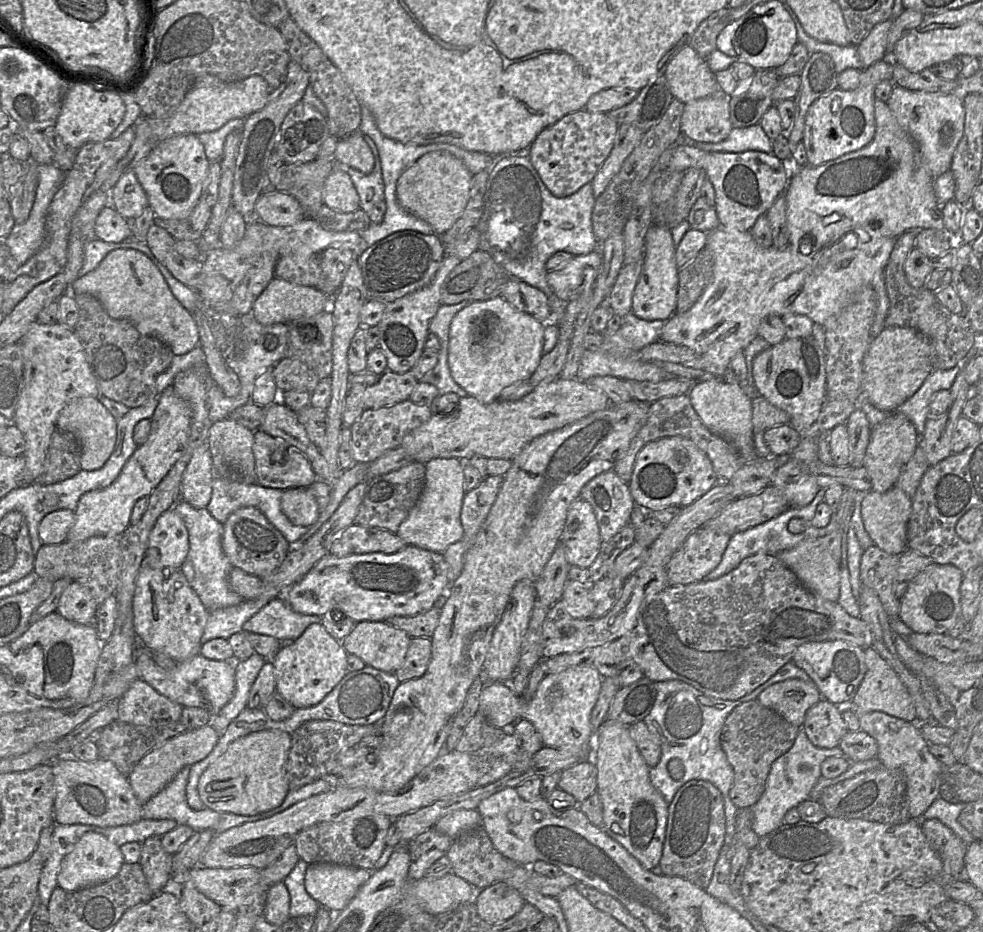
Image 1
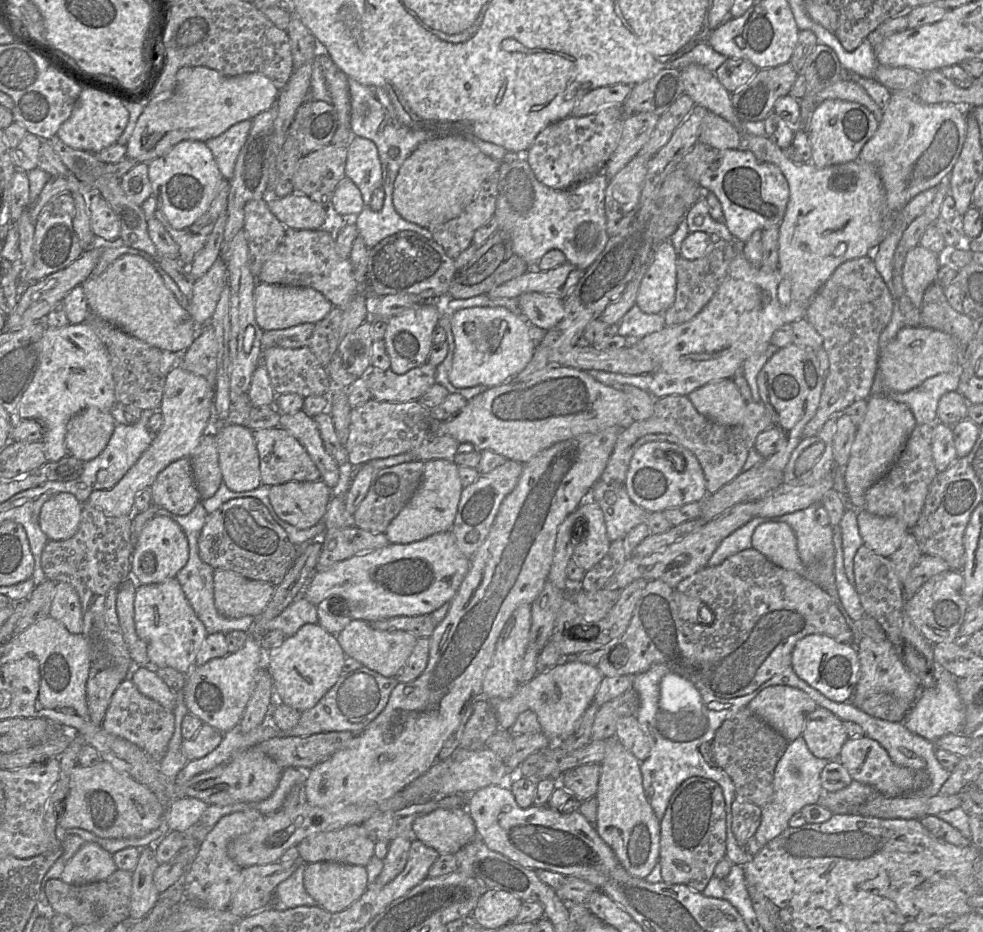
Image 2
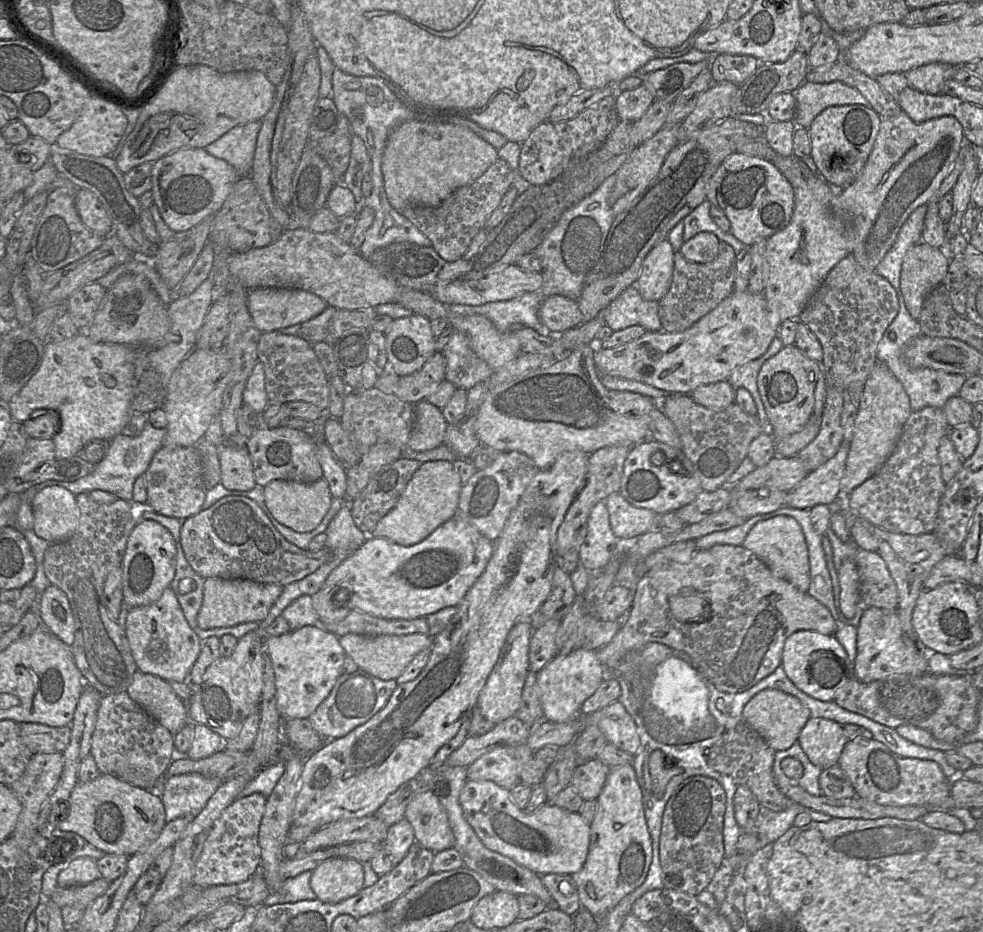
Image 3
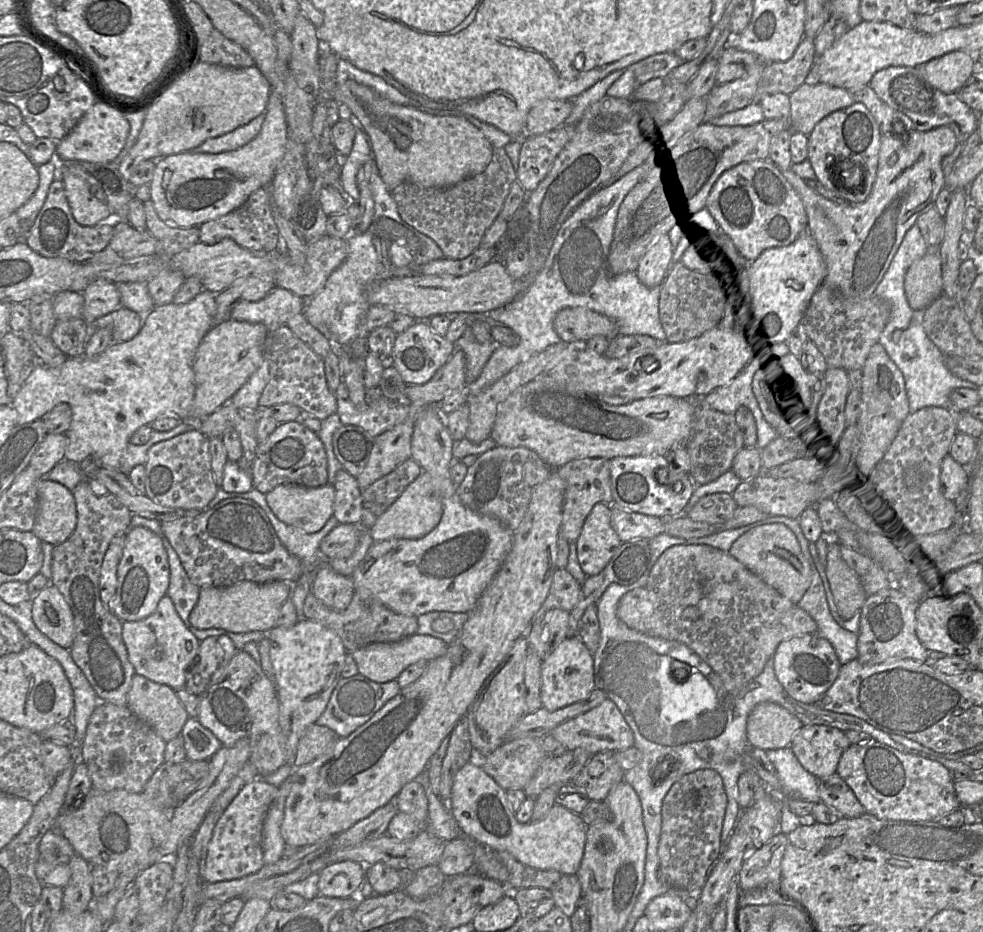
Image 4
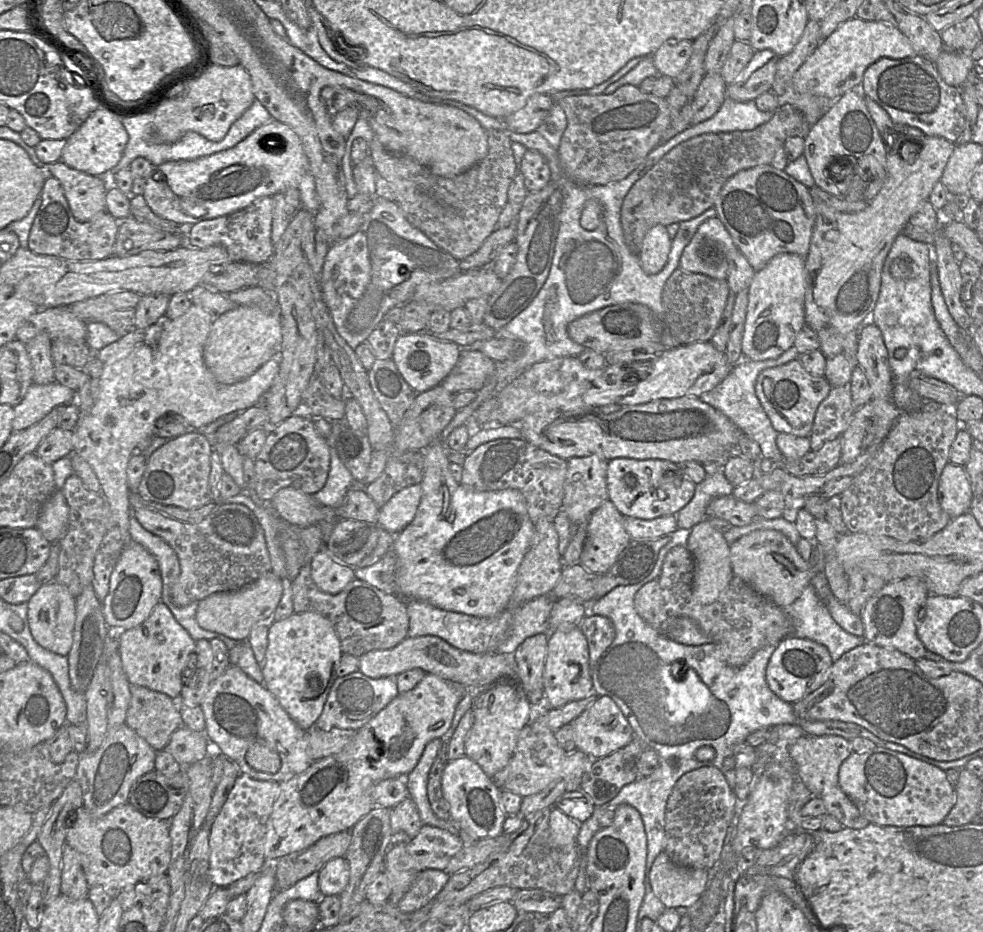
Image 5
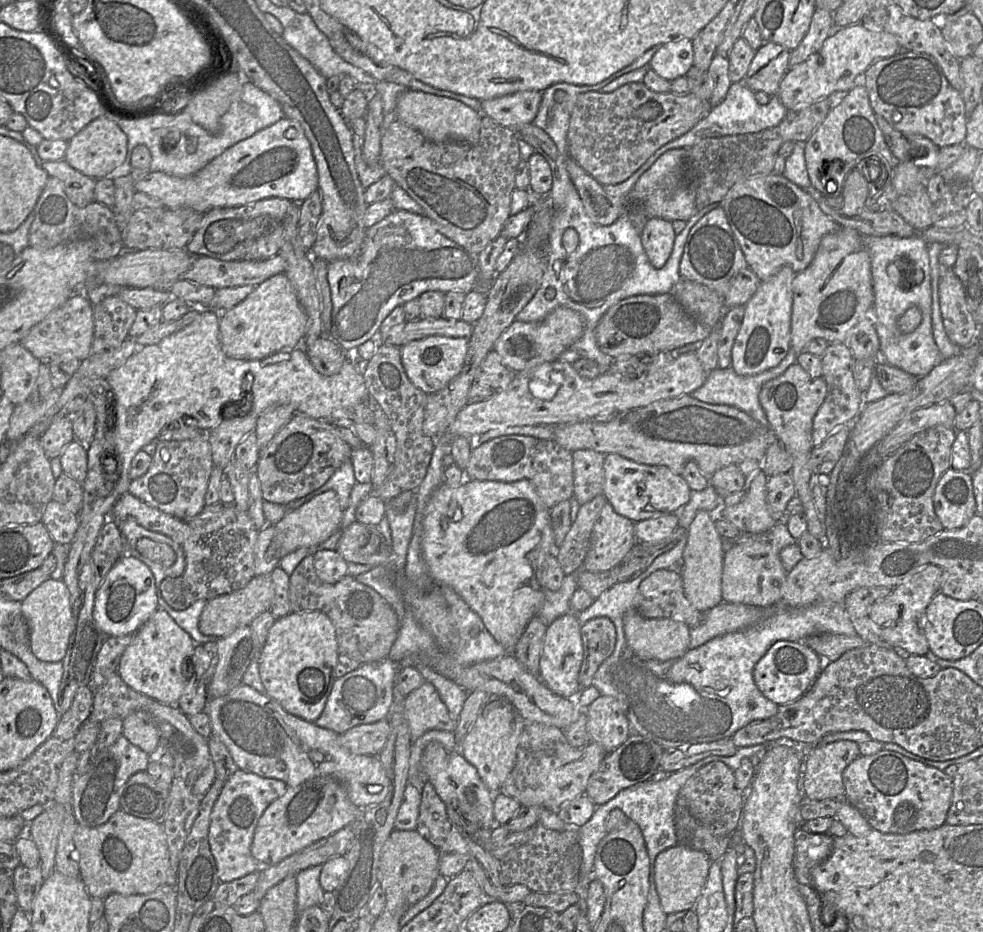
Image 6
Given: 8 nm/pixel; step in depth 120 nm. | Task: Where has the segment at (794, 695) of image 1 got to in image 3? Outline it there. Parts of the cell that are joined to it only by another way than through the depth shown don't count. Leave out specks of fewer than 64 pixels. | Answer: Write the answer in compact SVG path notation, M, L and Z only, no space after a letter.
M764 689L757 693L745 705L742 715L743 721L776 752L798 743L798 736L811 717L810 710L798 698L777 689Z

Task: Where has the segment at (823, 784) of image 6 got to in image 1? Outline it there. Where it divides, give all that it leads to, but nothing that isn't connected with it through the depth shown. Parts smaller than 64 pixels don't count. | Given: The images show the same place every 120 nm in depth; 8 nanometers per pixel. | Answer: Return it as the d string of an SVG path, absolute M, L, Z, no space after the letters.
M824 698L807 710L801 728L814 746L824 749L839 746L848 732L842 708Z

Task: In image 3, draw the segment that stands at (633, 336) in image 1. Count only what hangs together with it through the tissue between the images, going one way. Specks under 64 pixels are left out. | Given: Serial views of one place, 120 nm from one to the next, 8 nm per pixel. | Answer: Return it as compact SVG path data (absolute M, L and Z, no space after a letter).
M635 285L630 286L614 299L599 315L604 325L613 332L631 326L641 326L647 332L661 332L659 302L647 301Z

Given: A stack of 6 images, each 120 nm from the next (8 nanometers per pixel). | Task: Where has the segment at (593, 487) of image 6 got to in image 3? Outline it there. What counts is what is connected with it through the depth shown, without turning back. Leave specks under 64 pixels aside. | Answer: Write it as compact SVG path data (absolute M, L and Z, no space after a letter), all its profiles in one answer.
M626 445L608 446L589 455L585 485L568 508L558 528L557 553L559 557L571 549L577 549L583 542L592 508L599 501L604 501L609 495L619 491L624 463L631 448L632 446Z

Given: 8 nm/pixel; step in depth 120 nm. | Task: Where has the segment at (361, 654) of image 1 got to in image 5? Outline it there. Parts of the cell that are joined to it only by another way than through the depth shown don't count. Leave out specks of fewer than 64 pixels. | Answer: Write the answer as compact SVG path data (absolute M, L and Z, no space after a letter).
M431 635L406 637L391 649L372 650L359 657L358 671L372 679L398 676L414 668L420 668L426 674L434 674L444 680L461 684L470 691L480 691L496 678L511 681L517 679L517 666L513 654L467 652Z

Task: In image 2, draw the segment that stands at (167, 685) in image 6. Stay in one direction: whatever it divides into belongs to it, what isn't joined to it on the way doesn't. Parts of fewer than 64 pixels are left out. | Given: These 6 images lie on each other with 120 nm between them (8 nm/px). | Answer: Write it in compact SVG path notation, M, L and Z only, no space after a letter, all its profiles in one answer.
M176 577L156 584L138 584L134 600L134 622L137 635L146 644L151 667L171 667L184 675L190 673L208 632Z

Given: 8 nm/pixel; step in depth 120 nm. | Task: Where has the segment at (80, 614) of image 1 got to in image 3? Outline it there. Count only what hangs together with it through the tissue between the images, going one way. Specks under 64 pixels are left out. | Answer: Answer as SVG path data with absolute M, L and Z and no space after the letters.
M50 584L39 594L38 614L44 627L72 646L75 637L75 620L66 594L57 586Z

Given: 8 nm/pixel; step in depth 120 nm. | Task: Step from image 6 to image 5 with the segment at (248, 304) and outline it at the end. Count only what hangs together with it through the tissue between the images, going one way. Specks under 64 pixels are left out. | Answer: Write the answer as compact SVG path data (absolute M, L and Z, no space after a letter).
M241 305L215 316L204 346L204 361L218 382L231 385L251 376L271 358L277 358L281 343L279 306L278 314L269 314L258 308Z

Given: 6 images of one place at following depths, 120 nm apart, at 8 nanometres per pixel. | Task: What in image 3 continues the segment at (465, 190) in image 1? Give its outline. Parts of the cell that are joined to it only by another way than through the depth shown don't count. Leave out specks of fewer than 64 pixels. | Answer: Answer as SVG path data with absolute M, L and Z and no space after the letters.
M409 120L392 129L383 152L381 171L388 201L400 213L408 206L438 206L455 190L477 180L498 158L498 149L468 127Z

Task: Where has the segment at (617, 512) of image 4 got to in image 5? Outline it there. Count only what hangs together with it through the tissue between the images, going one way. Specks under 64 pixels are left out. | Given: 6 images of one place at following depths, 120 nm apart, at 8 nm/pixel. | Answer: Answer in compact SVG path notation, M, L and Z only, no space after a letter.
M674 515L652 520L624 517L624 527L631 539L658 539L670 536L678 528Z

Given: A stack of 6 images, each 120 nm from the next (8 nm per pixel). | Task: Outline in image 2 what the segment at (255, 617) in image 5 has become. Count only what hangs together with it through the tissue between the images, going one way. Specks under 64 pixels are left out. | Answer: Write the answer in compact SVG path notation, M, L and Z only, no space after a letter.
M215 569L213 581L215 607L230 619L259 617L276 589L268 582L248 579L227 569Z

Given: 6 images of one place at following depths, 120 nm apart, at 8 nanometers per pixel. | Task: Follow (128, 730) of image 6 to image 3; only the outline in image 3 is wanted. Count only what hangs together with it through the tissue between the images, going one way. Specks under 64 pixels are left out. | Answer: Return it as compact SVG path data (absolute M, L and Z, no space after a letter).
M137 669L127 692L172 735L190 723L187 703L175 694L169 682L156 675Z

